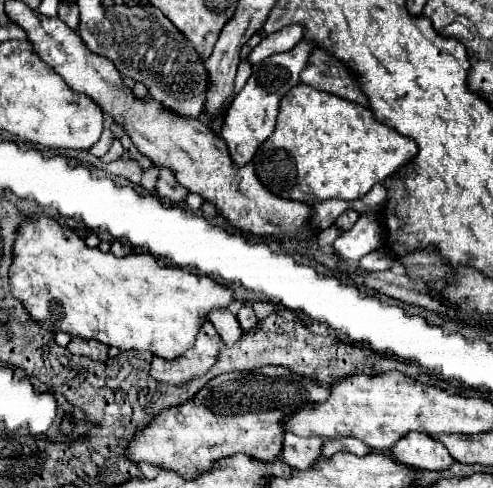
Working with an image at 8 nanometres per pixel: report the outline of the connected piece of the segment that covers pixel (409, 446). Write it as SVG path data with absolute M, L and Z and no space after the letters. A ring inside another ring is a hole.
M426 432L406 434L402 440L394 444L392 454L398 462L434 472L444 472L454 462L448 450L440 442L434 442Z

